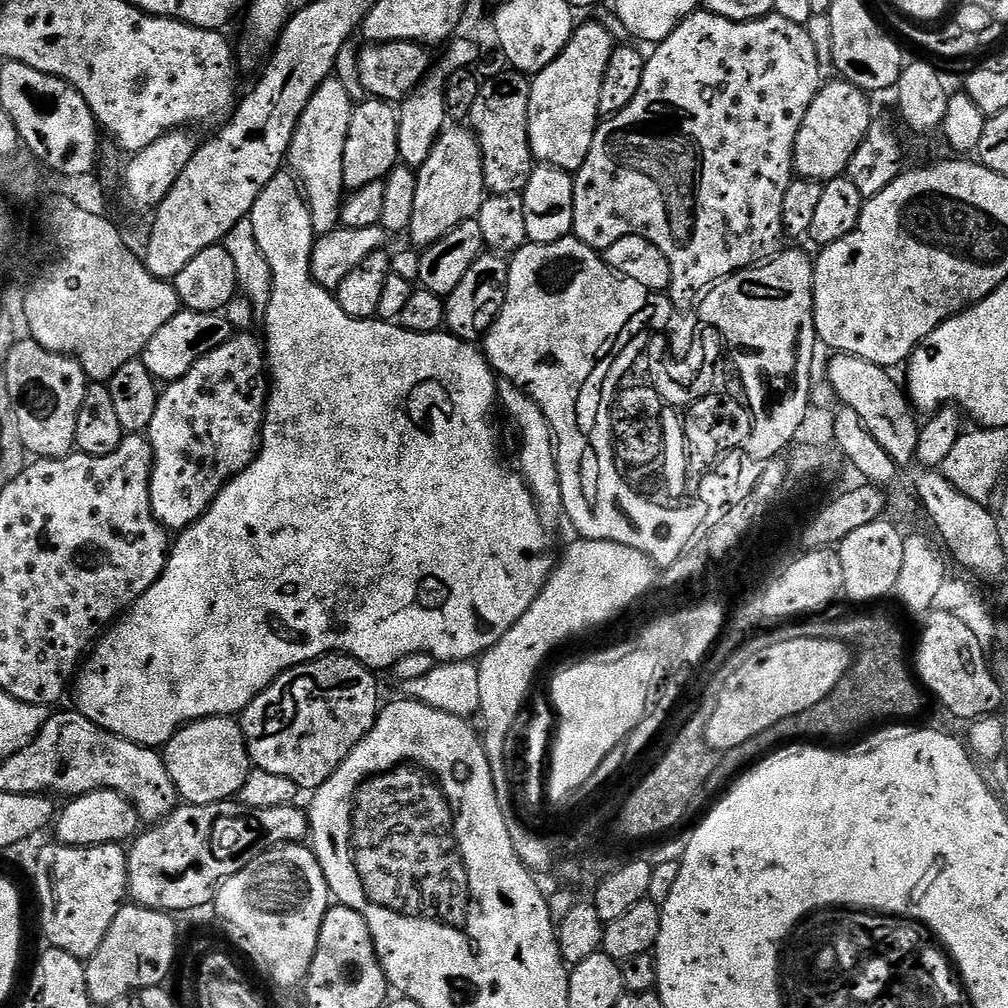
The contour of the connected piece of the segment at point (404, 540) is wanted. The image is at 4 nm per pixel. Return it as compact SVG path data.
M282 170L269 182L266 190L262 190L262 194L258 194L258 202L254 202L250 219L254 226L255 241L258 242L258 248L265 256L266 262L269 263L272 271L272 293L270 294L268 309L265 310L262 317L262 323L268 327L266 355L270 373L270 395L268 397L268 409L264 412L264 434L260 437L260 453L254 458L254 462L250 462L250 466L246 466L246 470L242 470L242 474L234 477L218 493L214 498L214 502L208 507L206 514L202 514L200 520L197 520L195 524L191 524L189 528L184 529L175 537L162 575L154 582L154 586L150 586L150 590L143 592L132 603L131 608L123 613L119 622L113 623L99 637L98 643L91 649L90 658L83 661L82 667L74 680L74 692L76 688L75 707L82 715L90 718L90 722L94 722L102 730L111 732L113 736L120 736L123 740L141 744L144 748L163 749L177 730L183 728L186 724L193 724L196 720L205 720L207 716L235 717L237 714L244 713L246 706L250 706L250 702L254 702L254 698L258 698L258 694L265 692L275 682L276 677L283 674L287 668L317 660L319 656L329 654L352 656L355 660L359 660L360 663L373 670L392 668L399 660L404 660L407 656L416 656L419 652L425 652L426 655L433 656L433 661L436 662L475 661L483 656L485 652L489 652L504 637L506 630L510 630L510 626L514 626L514 622L518 622L518 618L522 618L522 614L526 614L526 610L530 610L530 606L546 586L548 577L552 575L552 570L558 563L558 552L552 549L552 536L548 533L547 526L544 525L547 524L545 517L541 516L540 510L536 506L536 500L532 497L532 491L529 490L528 484L519 471L512 469L511 472L504 465L503 458L500 457L500 440L496 437L495 426L492 425L492 411L497 411L498 408L498 377L493 372L492 366L488 362L488 357L484 355L483 351L475 343L460 340L447 330L431 332L430 334L418 334L417 332L406 331L396 322L385 322L379 318L370 320L350 318L350 314L346 314L346 310L342 310L342 306L336 301L335 295L329 289L323 288L312 277L312 248L316 244L317 235L312 228L312 215L308 209L308 201L305 200L303 191L291 171Z

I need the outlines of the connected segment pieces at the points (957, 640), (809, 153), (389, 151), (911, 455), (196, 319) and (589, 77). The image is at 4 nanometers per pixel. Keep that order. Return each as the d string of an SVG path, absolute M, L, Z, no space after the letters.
M933 611L927 620L928 625L920 636L920 653L914 656L923 687L932 688L941 706L950 715L965 722L999 713L1000 703L1006 700L1006 694L1000 688L997 673L988 669L986 651L979 645L978 639L974 638L970 627L966 626L962 618L950 612Z
M835 78L823 85L819 94L810 102L810 110L806 110L806 118L802 118L802 130L798 130L798 138L794 146L795 175L802 180L827 182L837 180L845 175L850 166L850 160L863 139L874 117L869 93L863 92L849 80Z
M365 98L352 109L350 130L346 134L346 154L342 154L342 174L345 189L355 190L370 186L370 182L384 180L397 167L400 160L398 150L397 109L389 101Z
M835 353L830 358L828 380L840 398L839 401L857 412L872 438L888 452L897 465L905 466L909 461L915 461L920 422L914 416L915 409L903 387L898 386L887 369L866 362L856 355Z
M181 310L166 326L151 338L142 355L146 370L160 382L171 382L182 378L210 350L218 350L222 342L234 335L234 329L224 314L219 312L190 312Z
M584 24L581 28L579 25L562 54L531 77L530 146L541 165L575 174L582 162L586 162L600 116L598 98L602 94L602 78L606 78L613 47L612 36L602 25Z

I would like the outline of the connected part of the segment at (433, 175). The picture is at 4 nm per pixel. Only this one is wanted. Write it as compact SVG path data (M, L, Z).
M447 127L436 139L426 162L417 169L413 217L408 238L425 248L461 225L475 219L486 199L481 146L471 129Z

